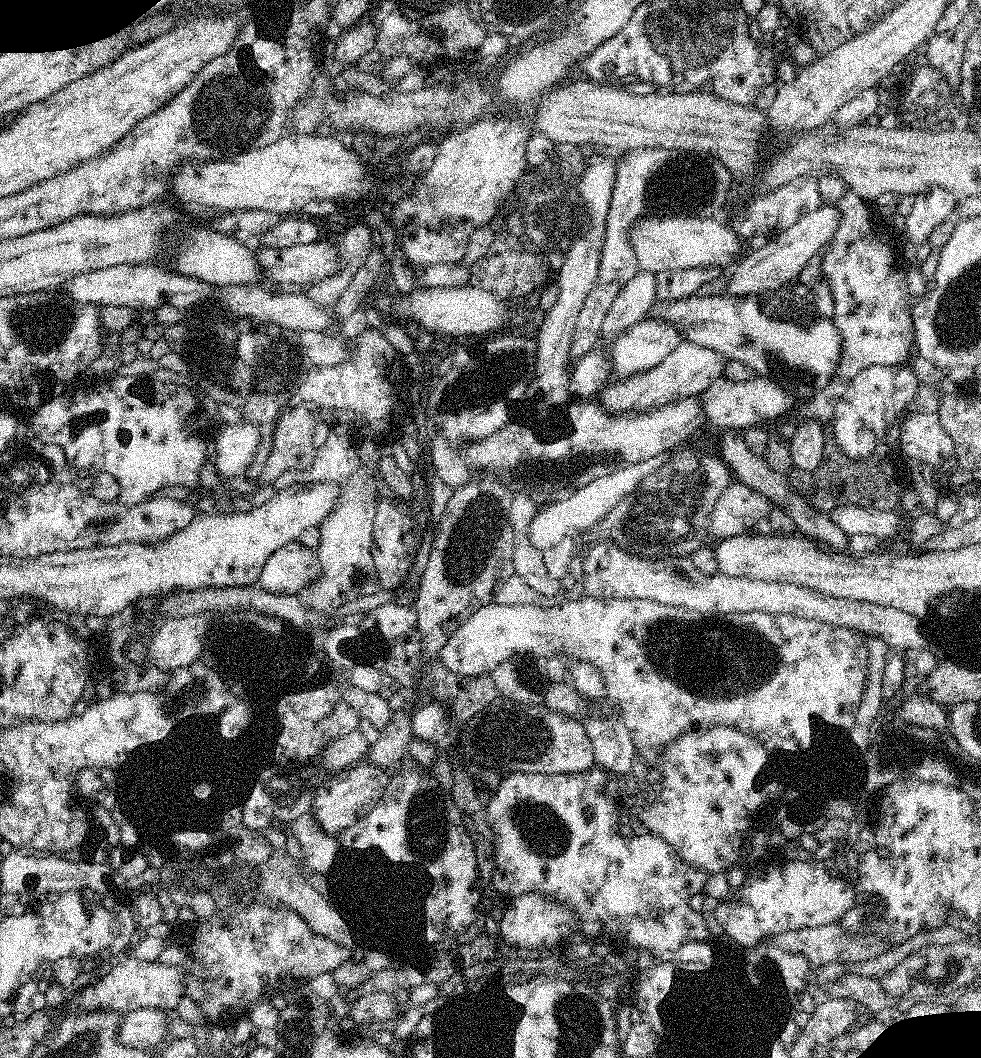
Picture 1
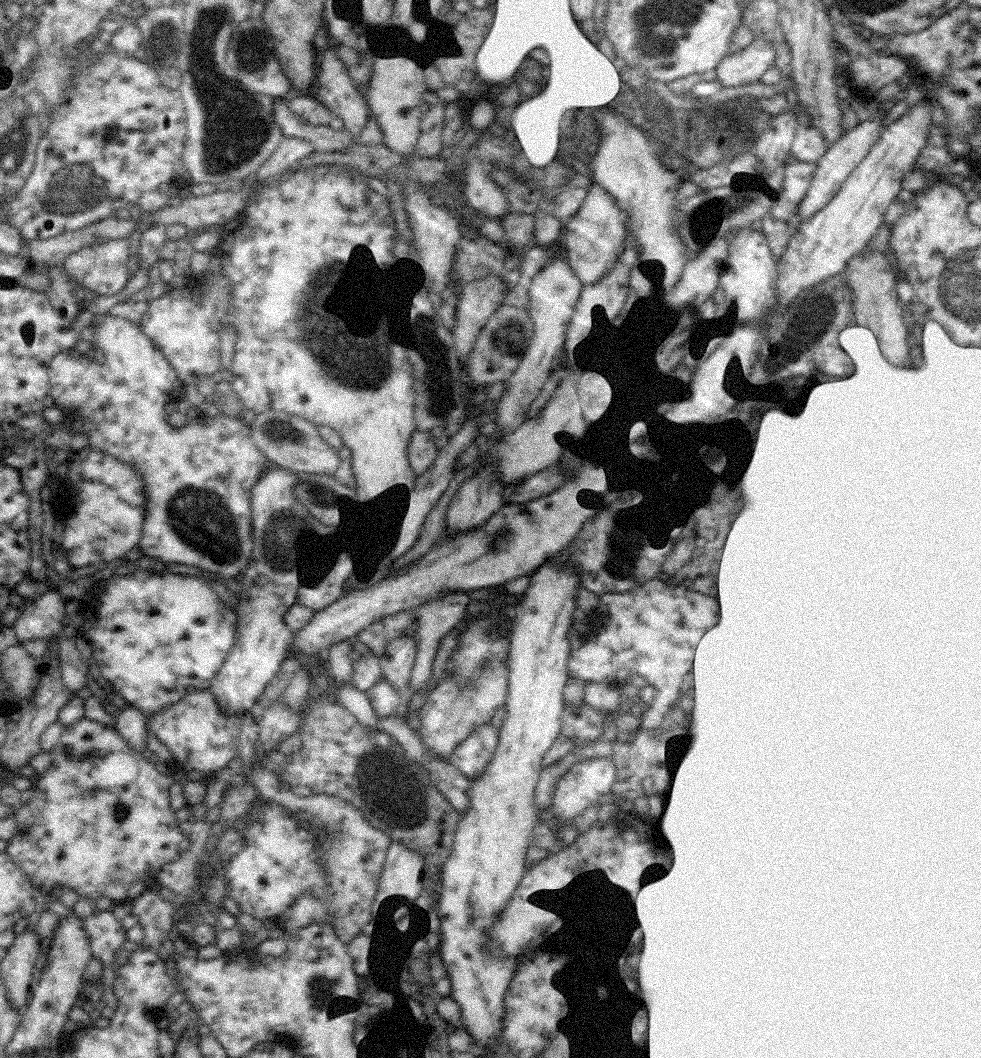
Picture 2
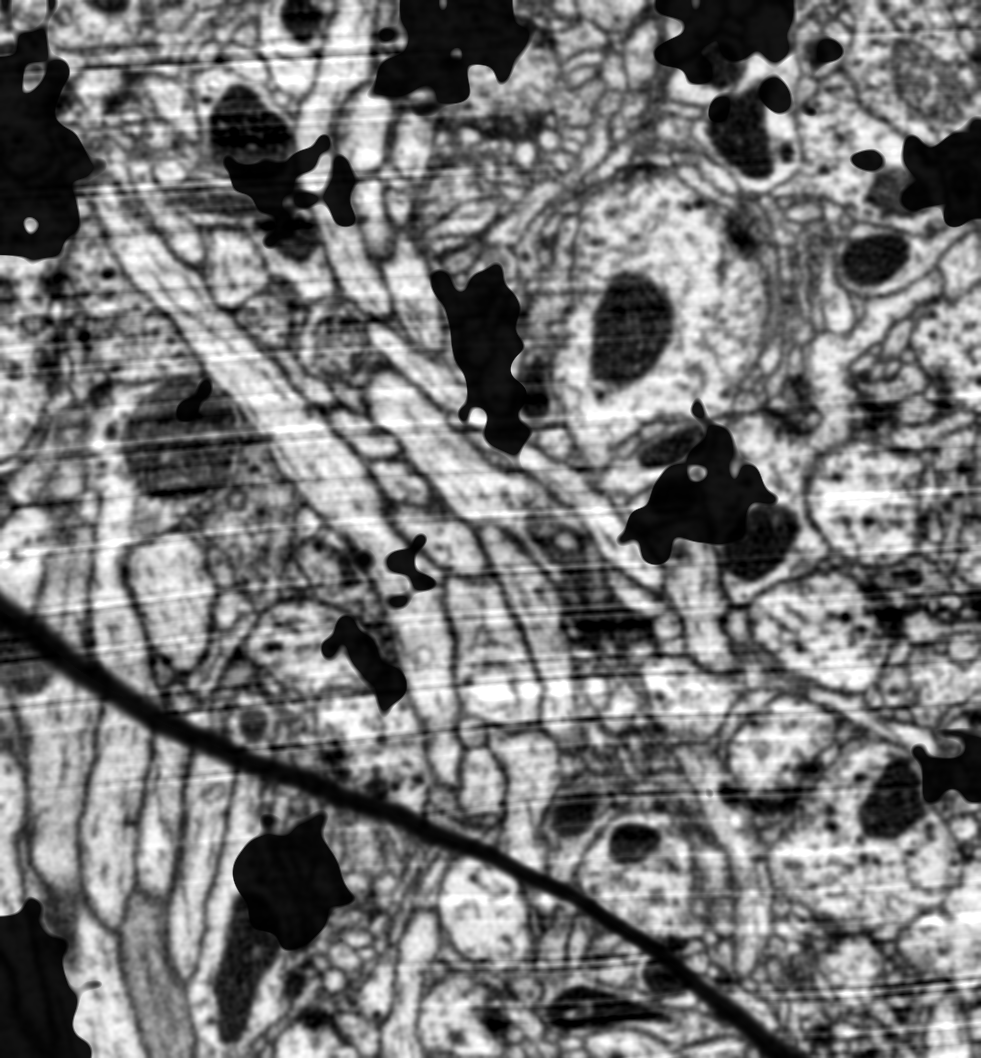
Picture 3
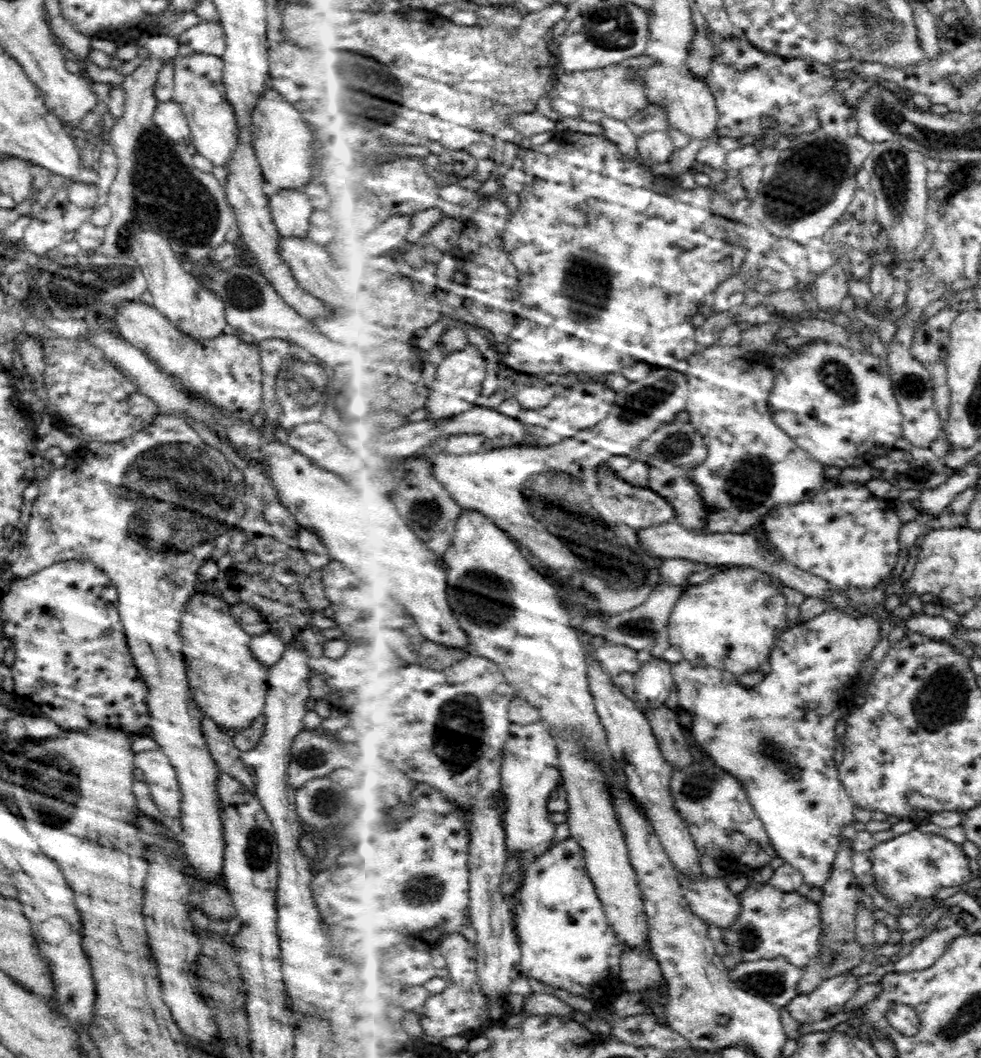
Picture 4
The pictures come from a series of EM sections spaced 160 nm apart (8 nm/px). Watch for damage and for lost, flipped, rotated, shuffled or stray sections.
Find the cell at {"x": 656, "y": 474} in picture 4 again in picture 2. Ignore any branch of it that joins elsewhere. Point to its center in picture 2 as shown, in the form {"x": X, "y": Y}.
{"x": 286, "y": 537}

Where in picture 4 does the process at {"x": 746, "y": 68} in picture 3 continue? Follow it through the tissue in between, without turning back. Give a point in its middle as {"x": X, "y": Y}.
{"x": 689, "y": 104}

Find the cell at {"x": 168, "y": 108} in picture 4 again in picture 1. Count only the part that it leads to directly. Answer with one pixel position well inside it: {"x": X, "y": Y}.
{"x": 932, "y": 207}

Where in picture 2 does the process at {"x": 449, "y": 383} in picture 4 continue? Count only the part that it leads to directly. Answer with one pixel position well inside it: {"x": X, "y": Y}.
{"x": 477, "y": 302}

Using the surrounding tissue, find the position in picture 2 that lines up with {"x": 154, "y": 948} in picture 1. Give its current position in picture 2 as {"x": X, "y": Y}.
{"x": 104, "y": 903}

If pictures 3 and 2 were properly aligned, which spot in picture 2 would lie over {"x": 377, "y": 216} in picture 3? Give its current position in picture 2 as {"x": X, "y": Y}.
{"x": 601, "y": 212}

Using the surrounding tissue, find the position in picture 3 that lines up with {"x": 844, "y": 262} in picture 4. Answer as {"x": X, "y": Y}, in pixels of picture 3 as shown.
{"x": 888, "y": 350}

